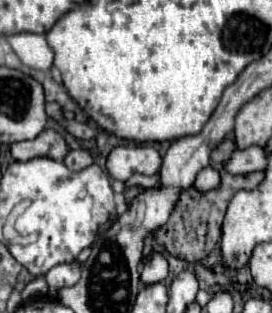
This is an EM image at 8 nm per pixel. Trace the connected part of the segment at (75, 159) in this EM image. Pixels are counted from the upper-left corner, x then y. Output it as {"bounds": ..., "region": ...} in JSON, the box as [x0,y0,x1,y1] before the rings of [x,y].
{"bounds":[65,148,93,170],"region":[[[81,148],[79,150],[69,150],[69,154],[65,156],[65,166],[69,170],[83,170],[91,164],[93,164],[91,154],[87,150],[81,150]]]}

